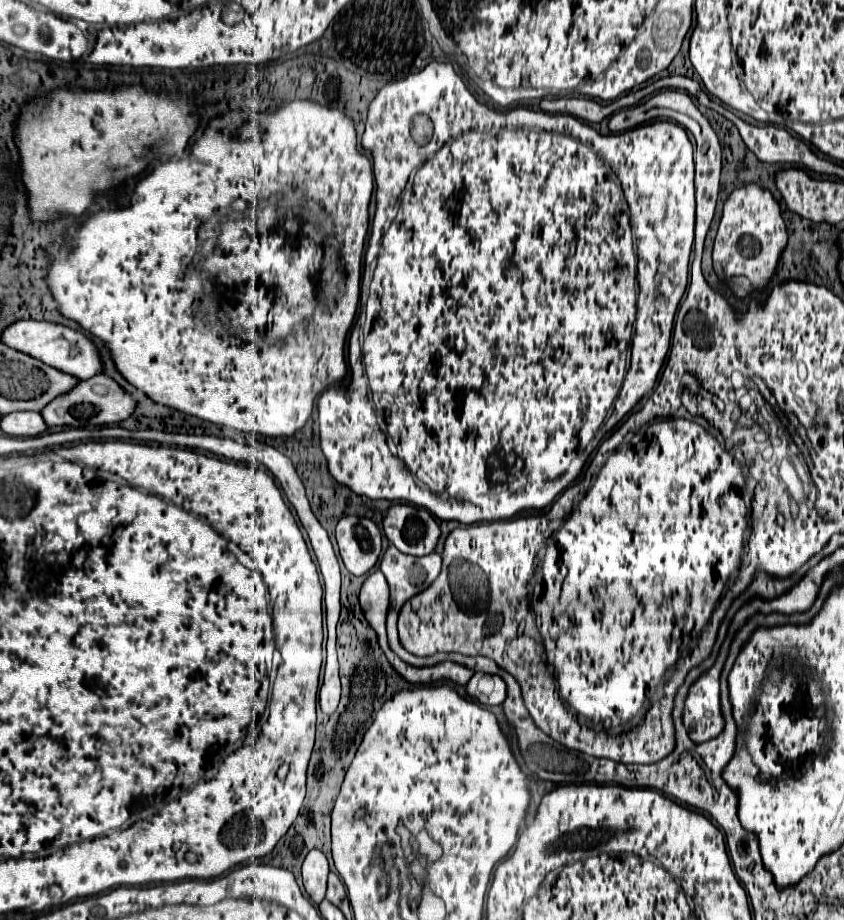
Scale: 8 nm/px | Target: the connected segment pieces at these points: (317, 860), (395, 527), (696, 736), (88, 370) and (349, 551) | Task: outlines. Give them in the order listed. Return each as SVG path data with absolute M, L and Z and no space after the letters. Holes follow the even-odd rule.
M310 850L302 864L302 880L306 894L320 904L326 894L326 878L328 878L328 860L320 850Z
M394 504L384 518L386 538L404 554L426 556L436 550L440 538L440 526L434 516L410 504ZM430 534L430 548L426 548L426 536Z
M714 664L704 672L688 690L682 722L688 730L688 736L698 744L714 738L724 726L718 708L718 678L724 664Z
M20 320L6 328L6 332L2 334L2 340L10 348L30 354L66 374L74 374L80 380L88 380L104 372L104 364L102 364L96 344L84 332L68 328L64 324L54 324L54 322L44 322L44 320Z
M344 516L336 526L336 542L344 566L354 576L370 572L382 556L382 532L370 518Z

